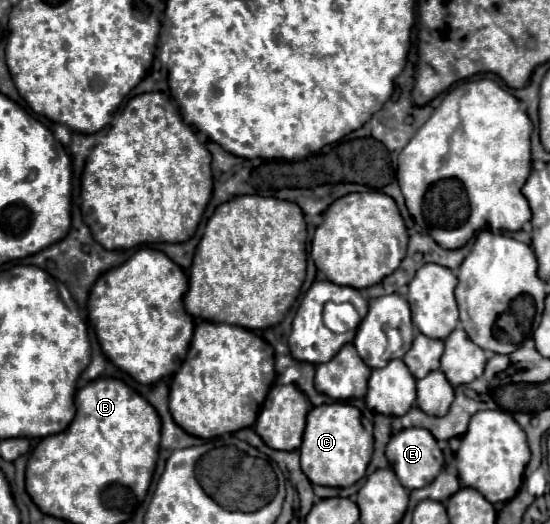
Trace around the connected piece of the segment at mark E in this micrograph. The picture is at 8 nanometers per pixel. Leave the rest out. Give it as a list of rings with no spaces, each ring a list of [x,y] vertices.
[[[402,429],[386,445],[386,459],[406,489],[426,487],[442,471],[434,457],[436,439],[428,429]]]

